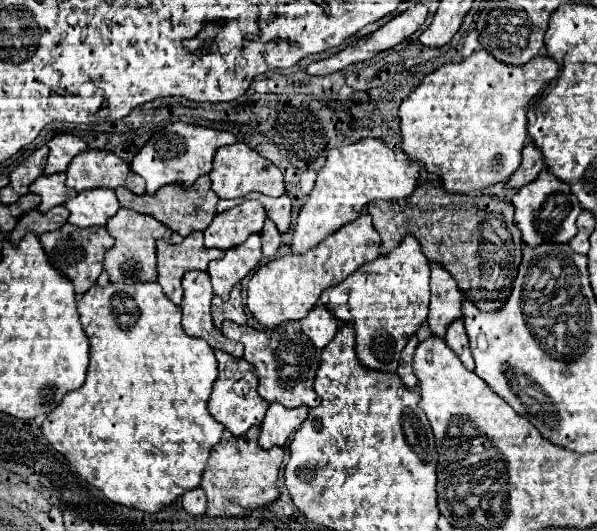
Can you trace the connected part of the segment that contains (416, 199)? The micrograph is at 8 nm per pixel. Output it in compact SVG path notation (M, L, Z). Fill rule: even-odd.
M431 182L421 184L405 202L369 204L373 226L383 240L381 254L389 254L401 244L403 236L411 234L419 240L427 260L441 264L455 278L467 300L475 300L483 310L501 308L521 264L521 232L513 222L513 206L489 196L449 194Z

